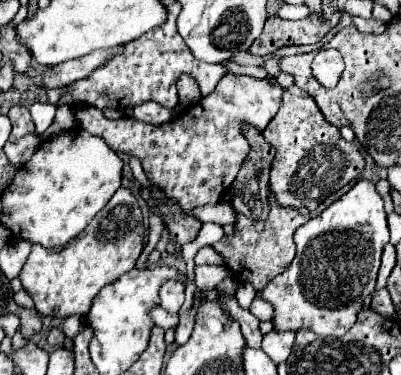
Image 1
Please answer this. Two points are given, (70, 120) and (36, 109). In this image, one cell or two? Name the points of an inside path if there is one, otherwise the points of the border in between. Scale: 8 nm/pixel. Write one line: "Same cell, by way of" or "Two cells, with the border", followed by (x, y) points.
Two cells, with the border (40, 136), (46, 132), (47, 128), (49, 128), (51, 124), (53, 124), (56, 116), (56, 107)

